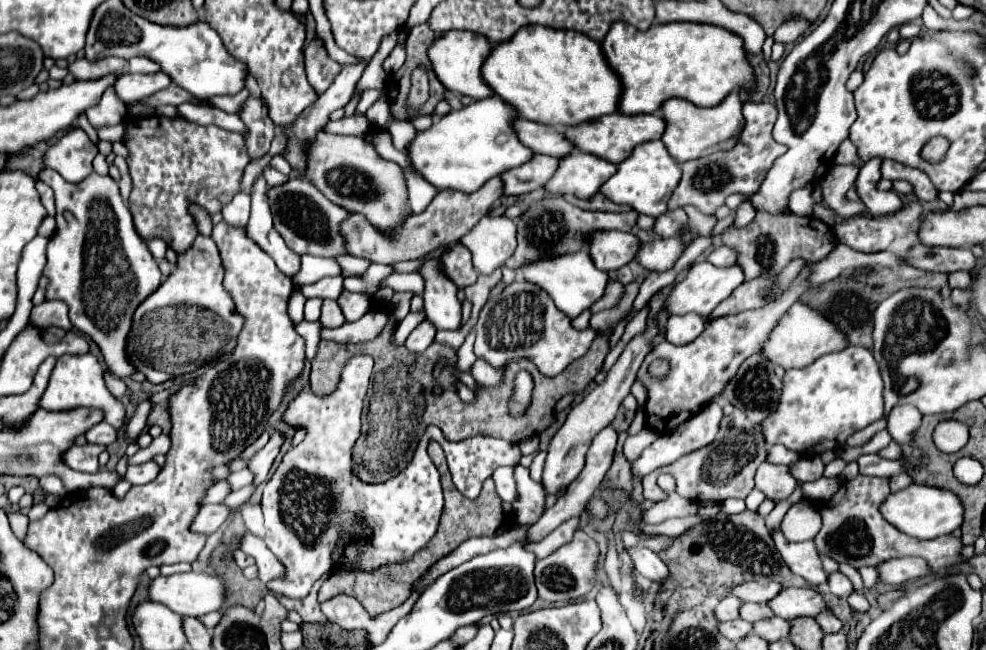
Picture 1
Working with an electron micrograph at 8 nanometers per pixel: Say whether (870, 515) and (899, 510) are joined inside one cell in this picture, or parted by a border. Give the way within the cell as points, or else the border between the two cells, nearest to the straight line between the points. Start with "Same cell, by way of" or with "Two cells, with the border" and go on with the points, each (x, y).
Two cells, with the border (890, 493), (887, 500), (880, 507), (883, 518), (895, 526), (895, 528), (907, 534), (907, 536), (926, 540)

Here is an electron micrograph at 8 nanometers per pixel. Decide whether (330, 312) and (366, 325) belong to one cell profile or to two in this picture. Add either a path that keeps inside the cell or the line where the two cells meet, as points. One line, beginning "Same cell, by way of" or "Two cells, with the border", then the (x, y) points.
Two cells, with the border (322, 327), (335, 329), (339, 326), (342, 326), (346, 321)

